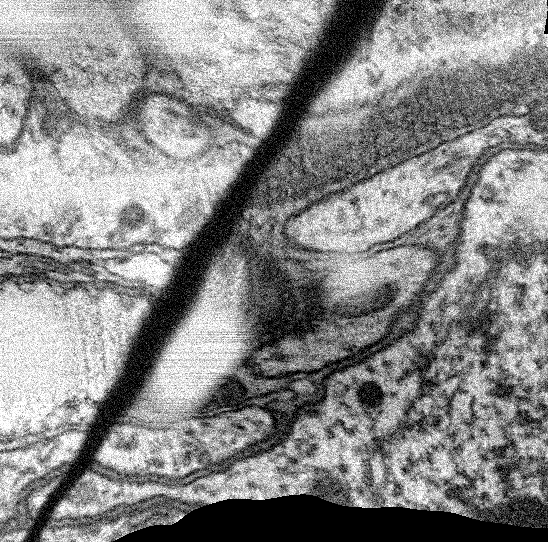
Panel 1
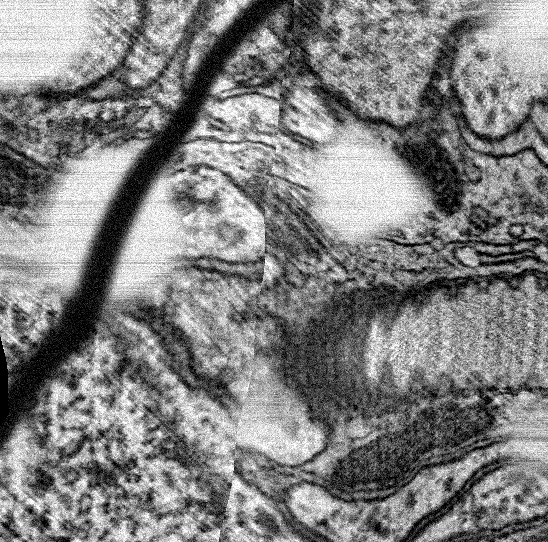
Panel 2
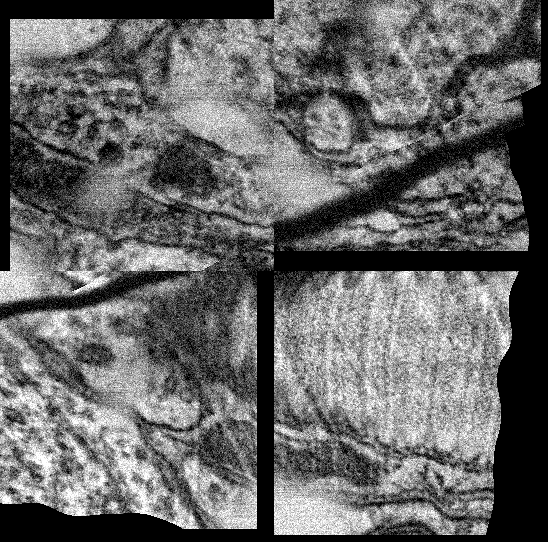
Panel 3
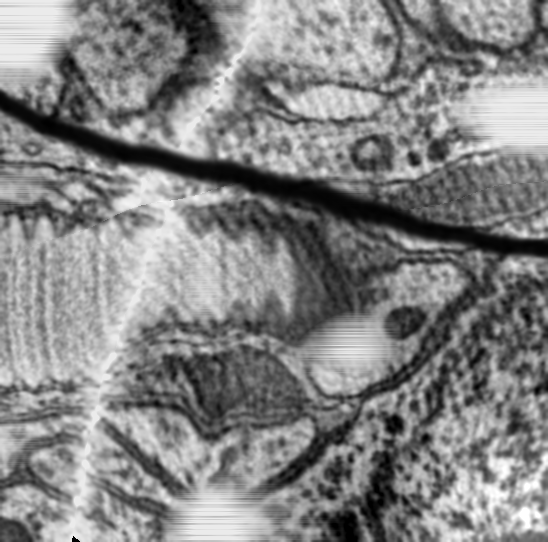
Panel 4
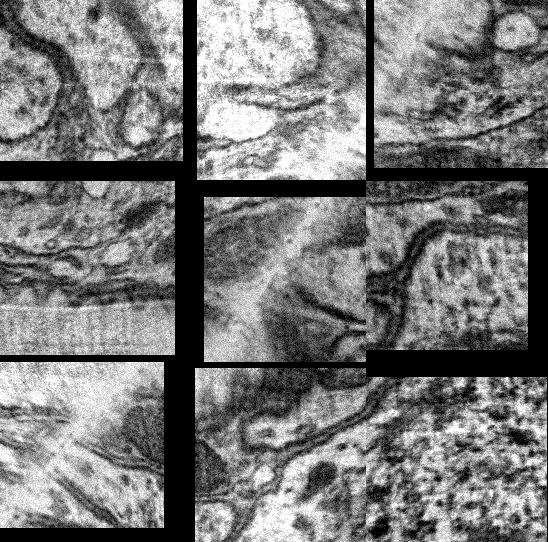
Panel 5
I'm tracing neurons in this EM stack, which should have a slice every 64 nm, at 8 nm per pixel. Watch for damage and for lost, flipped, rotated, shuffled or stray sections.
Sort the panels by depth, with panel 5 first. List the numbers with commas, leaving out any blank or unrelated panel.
5, 1, 4, 3, 2

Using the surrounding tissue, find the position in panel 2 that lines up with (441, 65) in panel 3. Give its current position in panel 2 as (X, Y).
(425, 41)

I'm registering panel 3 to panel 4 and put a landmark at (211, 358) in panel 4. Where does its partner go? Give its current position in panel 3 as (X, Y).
(280, 457)

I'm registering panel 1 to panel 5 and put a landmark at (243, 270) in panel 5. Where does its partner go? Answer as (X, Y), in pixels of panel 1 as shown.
(266, 193)

